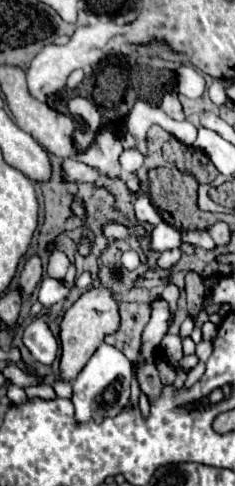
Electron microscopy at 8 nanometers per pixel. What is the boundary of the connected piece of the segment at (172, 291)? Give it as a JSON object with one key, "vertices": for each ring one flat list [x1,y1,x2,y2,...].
{"vertices":[[169,282,169,284,165,286,165,290,163,290,163,296,165,296,165,299,167,300,169,308,171,310,171,323,175,318,174,303,177,303,179,293,179,288,173,284,173,282]]}

